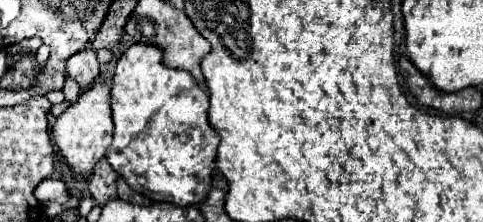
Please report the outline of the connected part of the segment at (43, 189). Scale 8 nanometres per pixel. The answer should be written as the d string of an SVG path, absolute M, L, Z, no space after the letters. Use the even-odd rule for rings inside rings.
M45 179L35 189L35 195L37 197L55 197L57 203L67 203L69 197L71 197L65 181L61 181L61 179Z

